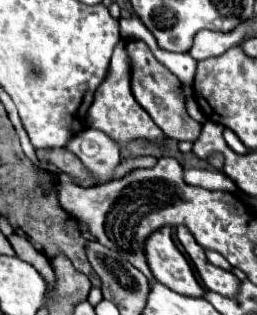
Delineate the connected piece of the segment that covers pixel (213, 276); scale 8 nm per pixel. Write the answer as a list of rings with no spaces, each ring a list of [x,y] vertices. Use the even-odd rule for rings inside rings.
[[[178,226],[176,236],[178,236],[180,244],[184,246],[186,254],[190,256],[190,260],[194,262],[194,268],[200,274],[200,278],[208,290],[218,292],[222,296],[234,296],[238,292],[240,280],[232,272],[210,264],[206,254],[204,254],[204,248],[194,240],[194,236],[190,234],[190,230],[186,226]]]

